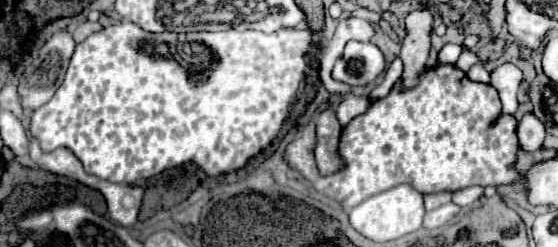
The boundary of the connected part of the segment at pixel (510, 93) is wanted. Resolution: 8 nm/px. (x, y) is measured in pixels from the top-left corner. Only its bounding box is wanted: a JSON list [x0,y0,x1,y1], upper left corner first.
[490,63,522,115]

